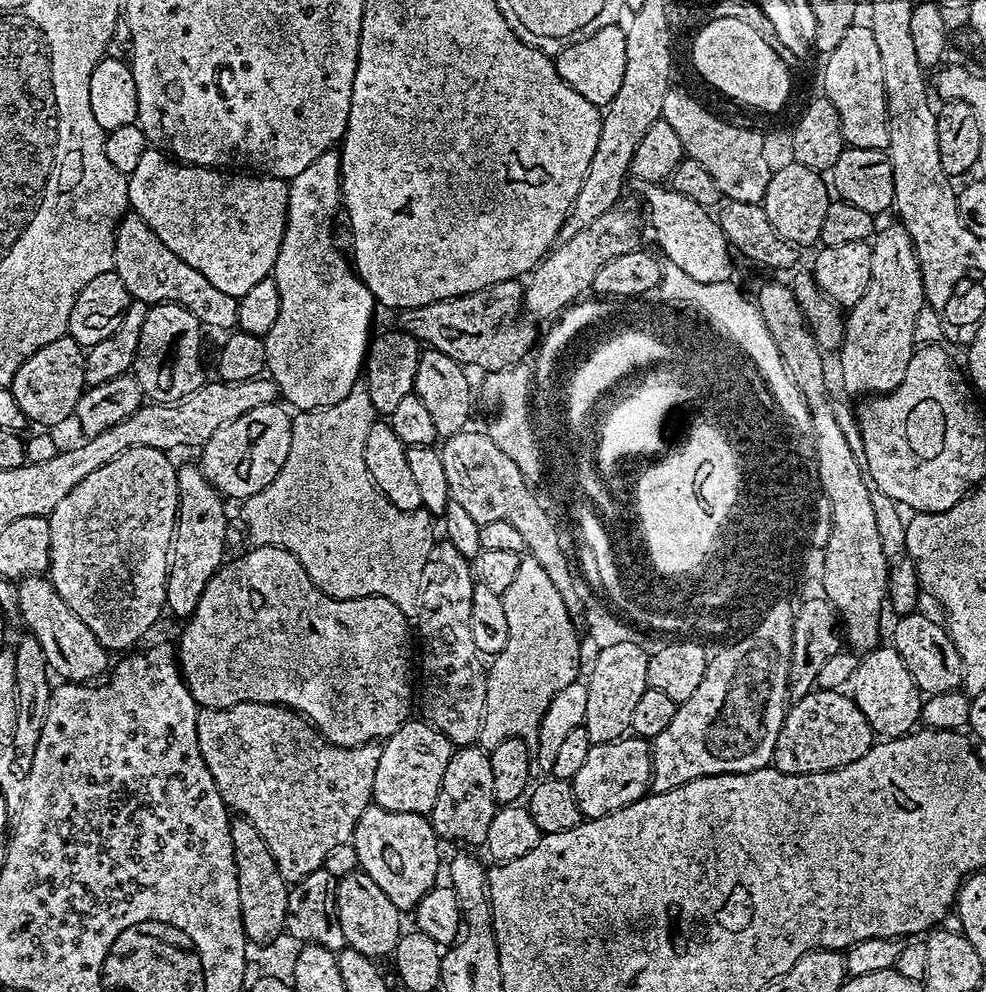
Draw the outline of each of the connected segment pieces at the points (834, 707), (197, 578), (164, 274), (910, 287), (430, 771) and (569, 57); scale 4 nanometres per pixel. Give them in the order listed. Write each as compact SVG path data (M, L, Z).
M813 690L799 697L789 707L788 717L778 736L778 746L774 750L772 764L778 771L795 776L809 776L819 772L833 772L839 768L850 766L850 762L858 762L862 754L871 750L874 743L874 733L866 714L857 706L851 695L843 696L843 691Z
M181 479L180 482L180 510L176 522L176 535L172 541L172 566L168 570L168 603L166 605L169 613L187 618L194 614L210 578L225 563L224 539L228 536L228 516L224 513L225 501L207 479L200 480Z
M125 215L116 225L114 271L120 275L122 282L126 282L126 290L133 300L141 300L149 306L165 302L181 304L200 319L201 325L208 327L209 324L212 328L228 328L227 330L237 327L240 300L231 291L212 283L195 263L174 254L164 239L154 234L152 227L138 215Z
M903 226L882 232L874 240L872 281L860 301L851 305L844 343L838 352L844 388L857 392L860 398L892 392L906 378L912 353L917 347L914 326L918 314L926 307L926 285L910 234Z
M409 718L393 736L383 741L380 750L372 798L388 812L431 813L438 798L438 790L442 790L446 766L450 766L454 745L448 735L437 728L435 723L416 719Z
M619 23L598 29L592 36L561 48L561 52L554 56L554 71L575 92L582 94L582 98L586 98L591 104L606 106L616 97L618 90L622 90L622 76L626 74L626 31Z

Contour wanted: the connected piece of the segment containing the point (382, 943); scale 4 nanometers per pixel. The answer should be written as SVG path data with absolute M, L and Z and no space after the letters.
M357 870L339 877L336 886L336 901L338 902L338 922L342 922L344 943L349 948L358 950L361 956L369 958L391 957L395 953L402 935L400 928L401 909L386 898L382 886L370 878L362 870Z

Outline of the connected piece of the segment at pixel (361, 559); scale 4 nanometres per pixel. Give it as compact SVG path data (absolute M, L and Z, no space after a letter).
M364 386L353 388L350 394L346 394L346 398L342 398L342 402L334 402L334 406L301 411L292 422L292 449L286 458L286 466L282 466L278 478L274 478L274 482L270 482L266 490L258 490L258 494L243 501L244 524L248 527L249 534L256 539L253 541L275 544L293 552L302 562L302 566L308 572L308 577L330 596L335 596L339 600L356 600L359 596L384 596L388 600L404 602L407 596L419 597L421 595L422 585L425 583L426 573L429 571L432 560L432 548L437 544L438 536L432 533L433 513L427 510L415 512L402 510L392 504L374 482L366 464L366 438L370 434L370 426L375 424L377 419L376 407L372 405L372 393Z

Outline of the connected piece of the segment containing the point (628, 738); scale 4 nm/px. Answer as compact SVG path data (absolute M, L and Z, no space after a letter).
M628 734L621 739L611 740L605 744L593 744L590 754L586 754L586 762L582 762L578 774L573 776L571 781L582 814L590 820L608 816L612 812L622 810L644 799L652 782L652 749L649 741L635 734Z

